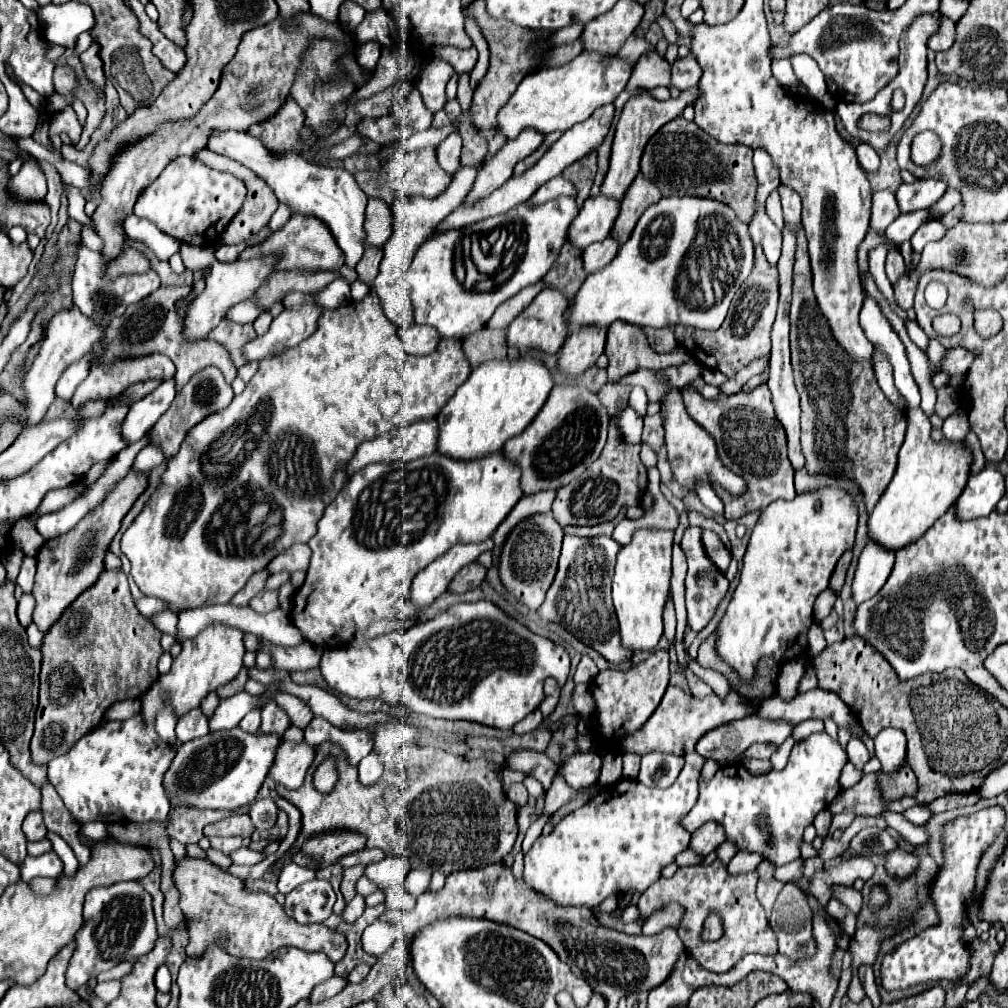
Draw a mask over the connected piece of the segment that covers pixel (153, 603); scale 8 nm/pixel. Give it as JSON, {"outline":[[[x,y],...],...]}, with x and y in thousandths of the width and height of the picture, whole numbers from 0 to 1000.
{"outline":[[[140,591],[138,595],[134,595],[134,601],[138,603],[138,607],[142,611],[150,611],[158,605],[164,605],[164,599],[160,599],[158,595],[152,595],[152,593],[146,593],[146,591]]]}

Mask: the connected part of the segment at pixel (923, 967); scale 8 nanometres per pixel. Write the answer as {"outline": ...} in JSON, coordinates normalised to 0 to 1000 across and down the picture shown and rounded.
{"outline":[[[991,800],[973,804],[959,812],[949,812],[938,819],[938,857],[926,875],[926,893],[930,897],[934,919],[918,923],[914,929],[894,937],[886,946],[876,950],[874,970],[880,982],[900,980],[910,974],[920,972],[951,972],[961,958],[961,942],[953,937],[953,909],[959,893],[965,891],[965,869],[971,855],[971,849],[979,843],[979,839],[993,825],[997,815],[997,806]]]}

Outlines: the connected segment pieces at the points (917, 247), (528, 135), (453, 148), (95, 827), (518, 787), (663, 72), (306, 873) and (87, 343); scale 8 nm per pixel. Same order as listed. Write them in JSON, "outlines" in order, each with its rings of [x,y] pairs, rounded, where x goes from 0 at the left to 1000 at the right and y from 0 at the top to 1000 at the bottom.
{"outlines":[[[[922,220],[922,222],[916,222],[904,236],[904,242],[906,242],[906,248],[908,250],[914,250],[916,244],[920,240],[926,240],[926,238],[934,238],[938,234],[939,226],[934,222],[934,220]]],[[[521,127],[521,131],[517,131],[513,137],[503,139],[495,147],[495,151],[479,163],[461,200],[463,202],[473,200],[473,198],[485,194],[497,183],[501,183],[509,175],[511,163],[517,161],[519,157],[523,157],[525,153],[529,153],[537,145],[539,139],[541,139],[541,135],[537,131],[531,131],[529,127]]],[[[449,131],[447,135],[443,135],[443,137],[434,145],[434,159],[436,159],[436,165],[438,165],[441,171],[445,171],[445,173],[453,171],[453,167],[455,167],[457,143],[459,143],[457,135]]],[[[100,814],[80,817],[79,825],[86,832],[94,835],[109,829],[106,825],[106,817]]],[[[517,776],[513,778],[507,778],[505,784],[503,784],[503,792],[507,796],[513,796],[515,800],[521,800],[523,798],[523,786],[521,786],[521,780]]],[[[642,52],[636,56],[636,60],[630,63],[626,79],[622,83],[622,89],[648,89],[652,85],[662,85],[666,89],[666,96],[674,95],[675,90],[666,83],[666,65],[664,62],[654,56],[652,52]]],[[[287,855],[279,867],[277,867],[277,885],[287,887],[291,881],[295,881],[301,875],[307,875],[313,871],[313,865],[301,859],[295,859],[293,855]]],[[[66,306],[66,308],[61,308],[49,321],[49,327],[47,327],[47,335],[45,339],[41,341],[39,345],[39,351],[35,353],[27,373],[25,373],[25,393],[27,393],[27,399],[25,401],[25,407],[29,409],[29,421],[37,421],[37,417],[43,417],[47,405],[53,401],[55,397],[55,381],[57,377],[61,375],[63,367],[76,359],[90,343],[92,339],[102,331],[102,327],[88,315],[84,317],[84,313],[80,313],[80,310],[76,310],[76,306]]]]}

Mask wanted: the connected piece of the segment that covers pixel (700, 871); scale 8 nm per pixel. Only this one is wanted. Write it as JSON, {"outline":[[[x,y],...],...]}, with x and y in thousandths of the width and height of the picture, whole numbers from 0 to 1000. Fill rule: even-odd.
{"outline":[[[709,853],[707,857],[699,857],[699,859],[676,859],[666,871],[654,871],[638,885],[634,893],[634,903],[642,911],[646,909],[648,903],[664,895],[676,897],[680,905],[672,921],[674,931],[678,933],[680,938],[684,937],[682,940],[688,944],[688,948],[691,948],[691,954],[699,962],[717,966],[717,964],[723,964],[739,946],[745,946],[745,944],[767,946],[771,942],[771,929],[763,919],[757,899],[749,889],[751,873],[753,873],[751,863],[727,869],[723,867],[721,859],[715,853]],[[707,903],[715,905],[715,911],[719,913],[719,929],[711,937],[699,937],[695,935],[695,919],[699,915],[699,909],[703,909],[703,905]],[[735,937],[739,937],[739,940],[735,940]]]}

